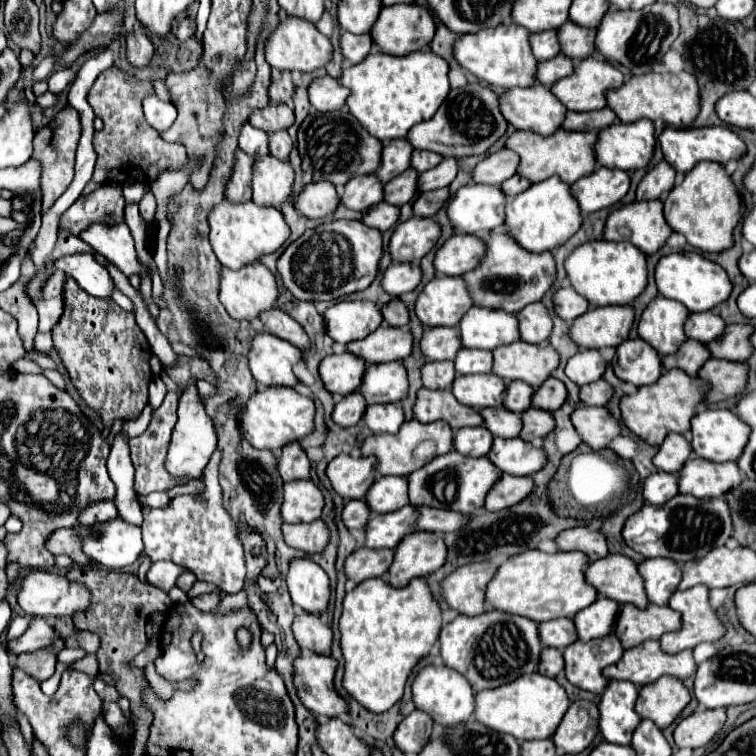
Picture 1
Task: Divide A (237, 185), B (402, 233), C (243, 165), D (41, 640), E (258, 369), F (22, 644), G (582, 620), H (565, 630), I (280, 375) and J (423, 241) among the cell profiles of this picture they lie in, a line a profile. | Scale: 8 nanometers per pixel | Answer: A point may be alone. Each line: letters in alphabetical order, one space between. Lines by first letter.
A C
B J
D F
E I
G
H

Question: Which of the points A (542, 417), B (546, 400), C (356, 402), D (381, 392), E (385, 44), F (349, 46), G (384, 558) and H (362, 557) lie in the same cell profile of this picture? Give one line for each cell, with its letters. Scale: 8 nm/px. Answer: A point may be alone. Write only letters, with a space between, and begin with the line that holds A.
A
B
C
D
E
F
G H

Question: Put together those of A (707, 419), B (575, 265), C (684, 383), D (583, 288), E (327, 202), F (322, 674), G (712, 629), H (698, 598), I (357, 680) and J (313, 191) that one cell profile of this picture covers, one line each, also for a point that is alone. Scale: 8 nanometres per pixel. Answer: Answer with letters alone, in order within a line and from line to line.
A
B D
C
E J
F
G H
I

